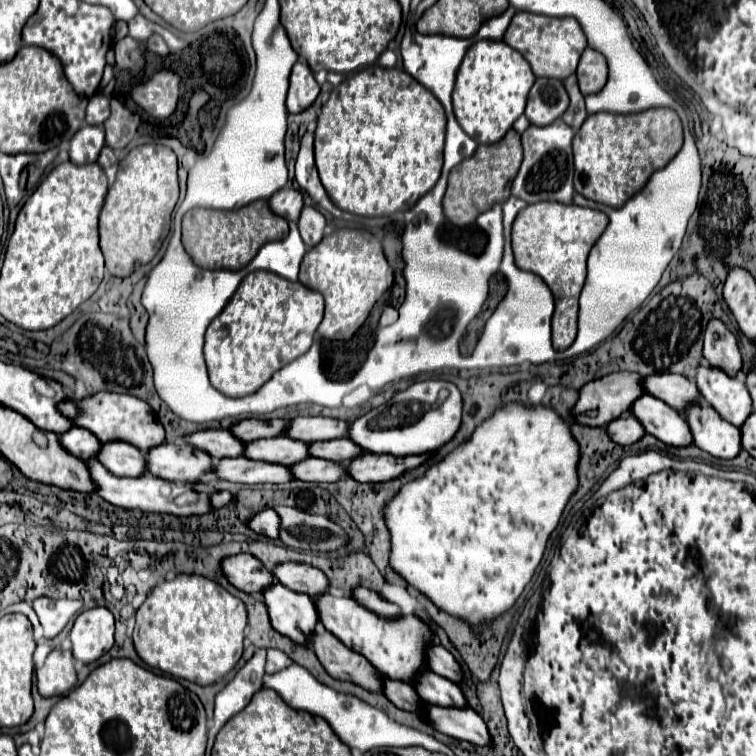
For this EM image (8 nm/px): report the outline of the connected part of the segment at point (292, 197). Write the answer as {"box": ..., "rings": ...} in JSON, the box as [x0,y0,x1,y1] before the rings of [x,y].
{"box":[269,187,303,221],"rings":[[[285,187],[269,199],[269,205],[271,205],[273,213],[285,217],[287,221],[297,221],[301,215],[301,209],[303,209],[303,195],[297,189]]]}

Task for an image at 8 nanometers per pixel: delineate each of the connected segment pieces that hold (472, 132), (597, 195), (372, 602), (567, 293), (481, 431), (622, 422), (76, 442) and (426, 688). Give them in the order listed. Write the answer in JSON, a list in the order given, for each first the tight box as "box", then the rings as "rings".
[{"box":[453,39,535,145],"rings":[[[489,39],[477,41],[469,47],[469,51],[467,51],[467,55],[459,67],[459,73],[457,73],[457,83],[453,89],[455,117],[457,117],[459,125],[463,127],[463,131],[469,137],[473,137],[475,141],[485,143],[485,145],[497,143],[511,129],[515,119],[523,115],[527,95],[529,95],[529,89],[533,87],[533,83],[535,83],[535,75],[519,51],[511,49],[505,41],[489,41]]]},{"box":[573,109,683,207],"rings":[[[649,109],[633,115],[589,115],[573,139],[575,191],[591,201],[621,207],[645,187],[657,169],[675,157],[681,145],[683,125],[673,109]]]},{"box":[353,587,403,619],"rings":[[[357,587],[357,589],[353,589],[353,599],[355,599],[361,607],[373,611],[375,615],[379,615],[379,617],[383,617],[383,619],[397,619],[397,617],[403,615],[403,611],[401,611],[397,605],[385,601],[379,593],[375,593],[375,591],[367,589],[367,587]]]},{"box":[513,201,607,351],"rings":[[[541,201],[527,205],[513,223],[513,253],[519,269],[539,275],[555,297],[553,313],[553,349],[565,351],[577,335],[577,299],[585,281],[585,263],[591,247],[607,227],[607,215],[579,205],[565,205],[557,201]]]},{"box":[385,401,579,633],"rings":[[[509,401],[509,403],[499,405],[489,419],[485,419],[483,423],[477,425],[473,435],[465,443],[457,445],[439,463],[431,465],[425,471],[425,475],[405,483],[399,489],[399,493],[389,503],[385,503],[385,525],[387,525],[389,535],[391,535],[389,567],[395,573],[399,573],[401,577],[405,577],[405,581],[413,589],[417,589],[427,599],[431,599],[437,609],[441,609],[443,613],[447,613],[451,617],[457,617],[457,619],[461,617],[461,621],[467,621],[471,625],[471,629],[475,633],[479,633],[483,627],[489,627],[505,611],[509,611],[513,607],[513,603],[517,601],[517,597],[523,593],[525,585],[531,581],[537,565],[541,563],[541,557],[543,557],[543,551],[545,551],[549,535],[555,531],[565,505],[569,503],[571,495],[579,487],[579,483],[577,483],[577,461],[579,461],[579,443],[571,435],[569,425],[553,411],[553,407],[549,407],[549,405],[529,407],[523,401]]]},{"box":[607,413,645,445],"rings":[[[627,413],[627,415],[621,415],[617,421],[611,421],[607,425],[607,433],[619,445],[633,445],[645,435],[645,429],[635,415]]]},{"box":[59,427,101,459],"rings":[[[71,427],[63,435],[59,435],[59,441],[61,441],[61,445],[65,445],[65,451],[75,455],[77,459],[97,457],[97,449],[101,447],[97,437],[93,437],[93,433],[85,431],[81,427]]]},{"box":[413,671,467,705],"rings":[[[419,671],[413,679],[413,687],[423,701],[433,701],[433,705],[465,705],[467,701],[457,683],[439,677],[431,671]]]}]

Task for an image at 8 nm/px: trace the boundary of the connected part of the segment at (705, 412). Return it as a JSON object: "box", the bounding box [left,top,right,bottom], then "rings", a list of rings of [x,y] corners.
{"box":[685,405,741,459],"rings":[[[701,405],[701,409],[689,409],[685,419],[691,427],[695,445],[717,459],[733,459],[741,451],[741,429],[729,425],[721,419],[711,405]]]}

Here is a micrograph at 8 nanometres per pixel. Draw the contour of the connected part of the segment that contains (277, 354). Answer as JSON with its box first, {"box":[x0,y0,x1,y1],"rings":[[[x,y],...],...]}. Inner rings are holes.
{"box":[205,271,323,397],"rings":[[[253,271],[247,273],[227,303],[227,307],[213,319],[205,333],[205,363],[209,371],[211,385],[229,397],[245,397],[255,393],[263,383],[271,379],[275,371],[303,355],[311,343],[313,335],[323,319],[323,295],[315,289],[305,287],[299,281],[287,281],[269,271]]]}

